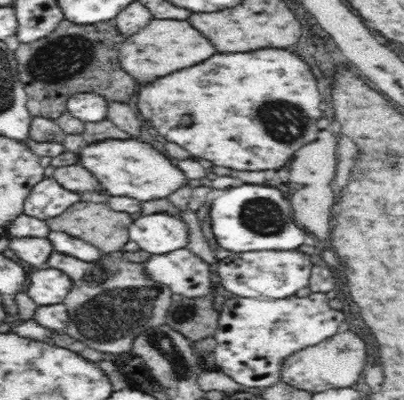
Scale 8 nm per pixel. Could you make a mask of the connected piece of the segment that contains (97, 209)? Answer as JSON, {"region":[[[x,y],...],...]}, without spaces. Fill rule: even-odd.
{"region":[[[80,201],[76,205],[72,205],[68,211],[64,211],[64,215],[57,215],[56,217],[45,220],[52,231],[64,231],[72,237],[84,239],[90,245],[98,247],[98,249],[107,255],[108,253],[121,253],[120,247],[124,247],[128,243],[128,227],[132,223],[132,217],[128,213],[118,213],[112,211],[108,205],[104,203],[86,203]]]}

